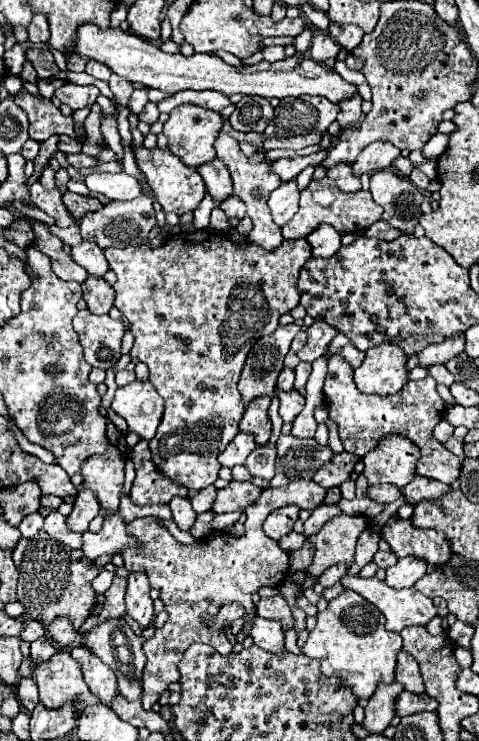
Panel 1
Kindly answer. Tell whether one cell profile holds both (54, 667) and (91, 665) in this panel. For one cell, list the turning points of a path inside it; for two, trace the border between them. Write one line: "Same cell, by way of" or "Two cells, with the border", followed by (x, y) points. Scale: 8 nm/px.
Two cells, with the border (70, 653), (81, 665), (84, 681), (88, 689), (96, 697), (99, 697), (101, 702)

